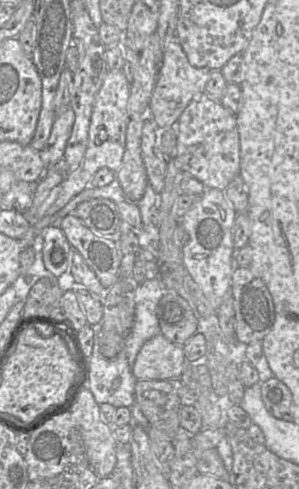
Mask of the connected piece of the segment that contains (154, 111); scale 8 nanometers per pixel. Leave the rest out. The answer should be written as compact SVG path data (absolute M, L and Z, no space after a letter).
M173 36L168 43L165 43L162 51L157 82L149 103L148 119L151 119L158 129L170 128L193 98L204 93L209 75L209 69L197 68L190 64L179 40Z

